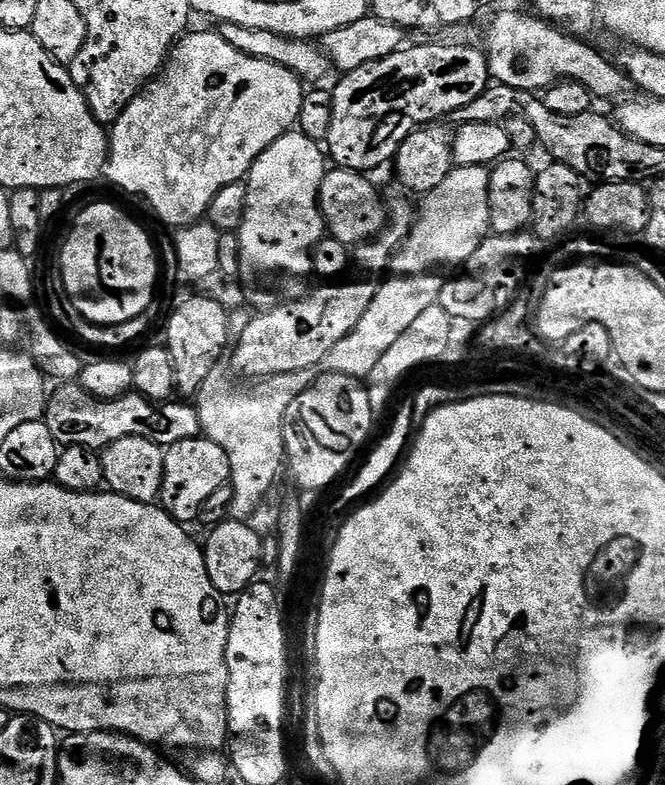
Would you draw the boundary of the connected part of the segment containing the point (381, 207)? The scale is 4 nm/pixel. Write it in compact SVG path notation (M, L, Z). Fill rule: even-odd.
M329 167L322 178L320 187L320 212L324 216L324 226L327 235L332 236L338 242L349 246L359 246L369 238L375 237L383 229L386 223L386 204L380 200L380 192L368 181L369 177L362 172L356 172L352 168Z

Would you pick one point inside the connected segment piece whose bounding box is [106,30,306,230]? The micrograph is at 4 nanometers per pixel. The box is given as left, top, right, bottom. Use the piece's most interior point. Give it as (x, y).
(200, 124)

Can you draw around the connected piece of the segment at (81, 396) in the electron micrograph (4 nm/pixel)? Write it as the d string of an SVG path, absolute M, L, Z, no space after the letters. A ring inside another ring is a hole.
M64 382L57 392L48 398L48 409L44 412L44 424L50 426L57 445L82 446L103 450L118 438L141 436L155 444L167 446L200 436L200 416L191 403L180 398L170 400L147 400L139 394L119 396L116 400L99 400L78 382Z

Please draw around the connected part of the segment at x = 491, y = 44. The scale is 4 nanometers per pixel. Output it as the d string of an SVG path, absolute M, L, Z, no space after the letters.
M500 12L484 32L482 51L488 58L489 77L497 84L537 93L557 80L582 82L597 100L612 100L619 92L630 88L630 81L615 59L603 56L591 48L587 39L569 34L563 27L539 15L523 16L520 12Z

